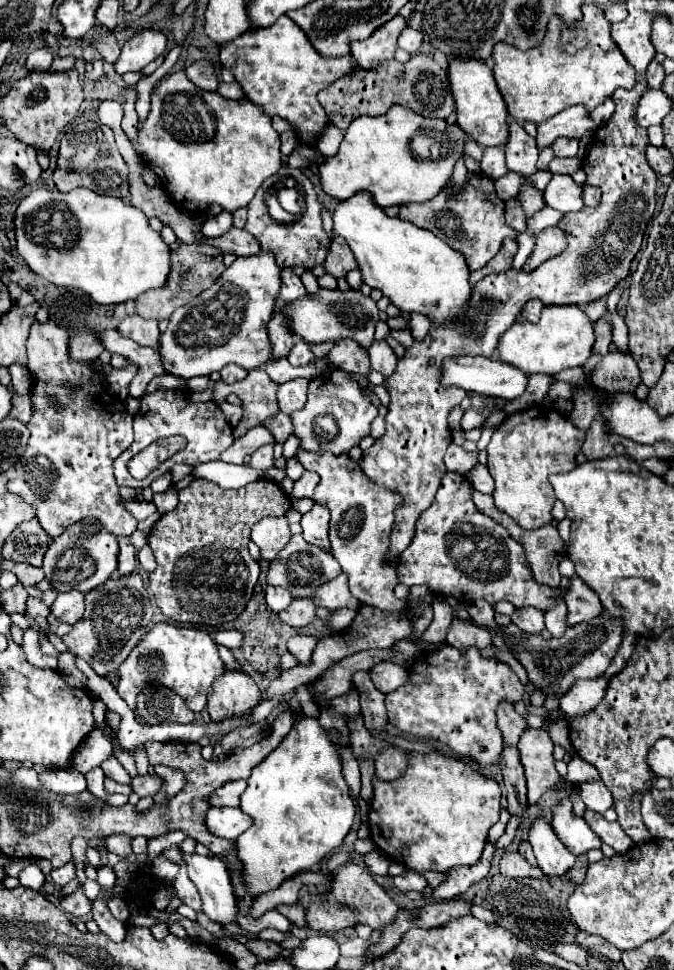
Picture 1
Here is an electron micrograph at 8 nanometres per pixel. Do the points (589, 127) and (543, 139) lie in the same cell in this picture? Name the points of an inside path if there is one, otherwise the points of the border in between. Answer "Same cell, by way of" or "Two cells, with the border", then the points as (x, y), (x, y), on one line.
Same cell, by way of (563, 130)

